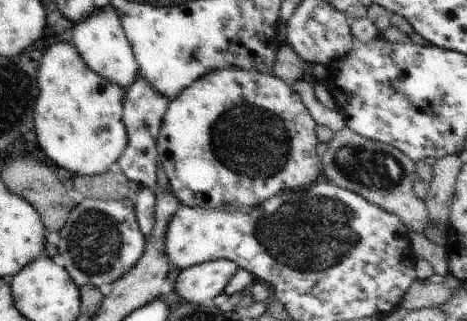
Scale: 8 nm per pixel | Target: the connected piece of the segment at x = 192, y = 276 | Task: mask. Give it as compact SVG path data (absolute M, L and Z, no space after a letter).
M228 259L208 261L180 271L175 281L175 293L183 304L207 305L224 293L224 287L239 271L239 266Z

